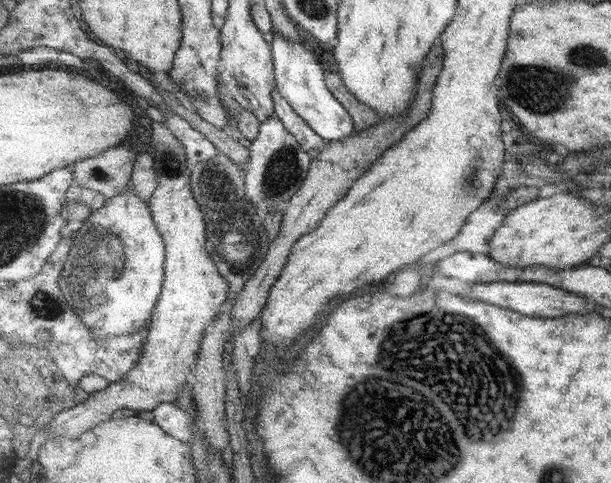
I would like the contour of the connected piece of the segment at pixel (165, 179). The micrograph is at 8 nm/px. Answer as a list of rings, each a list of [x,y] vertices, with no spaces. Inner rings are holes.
[[[152,121],[151,126],[152,136],[147,150],[152,152],[156,162],[155,170],[158,176],[158,187],[150,198],[149,205],[153,220],[161,235],[163,235],[166,244],[166,261],[164,264],[163,292],[156,304],[152,320],[148,323],[148,335],[144,340],[141,358],[123,380],[110,383],[104,389],[91,393],[85,402],[57,414],[49,424],[49,434],[46,440],[53,437],[77,439],[81,435],[85,435],[87,430],[99,427],[106,420],[111,420],[113,414],[121,410],[121,408],[133,411],[152,411],[164,402],[175,403],[180,398],[180,394],[184,392],[186,384],[193,381],[194,362],[198,358],[206,330],[216,320],[216,316],[225,309],[228,300],[230,300],[230,288],[232,286],[225,274],[220,271],[213,255],[207,249],[208,224],[199,201],[191,192],[191,170],[188,167],[185,147],[165,123]]]

